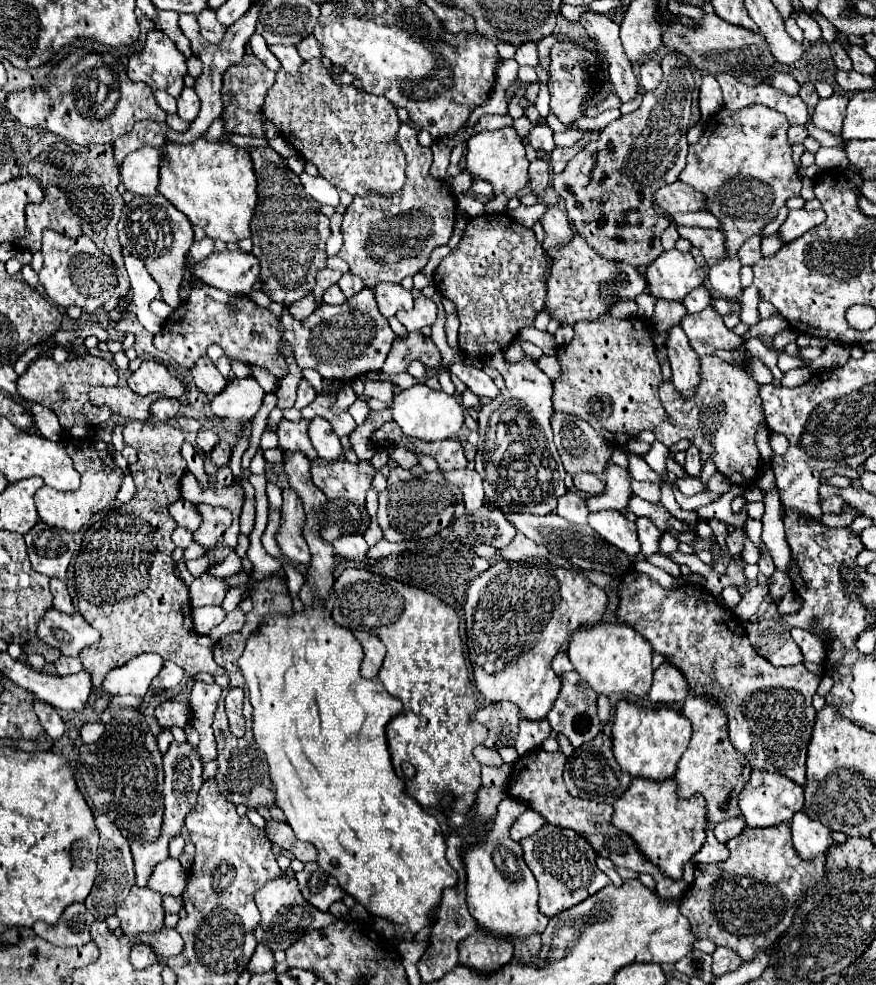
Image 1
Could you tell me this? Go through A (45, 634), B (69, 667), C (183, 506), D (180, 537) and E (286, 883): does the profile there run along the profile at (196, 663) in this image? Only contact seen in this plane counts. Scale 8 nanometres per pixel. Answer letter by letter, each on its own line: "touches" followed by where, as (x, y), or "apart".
A: touches (93, 628)
B: touches (81, 663)
C: touches (169, 511)
D: touches (171, 539)
E: apart

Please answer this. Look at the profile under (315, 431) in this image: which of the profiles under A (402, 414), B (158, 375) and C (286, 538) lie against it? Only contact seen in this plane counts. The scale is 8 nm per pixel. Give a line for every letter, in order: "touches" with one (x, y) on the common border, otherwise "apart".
A: apart
B: apart
C: apart

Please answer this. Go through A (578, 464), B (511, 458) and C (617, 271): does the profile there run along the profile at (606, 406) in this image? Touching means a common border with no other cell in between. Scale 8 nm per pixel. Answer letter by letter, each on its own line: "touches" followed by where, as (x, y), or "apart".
A: touches (589, 426)
B: touches (552, 396)
C: touches (590, 321)

